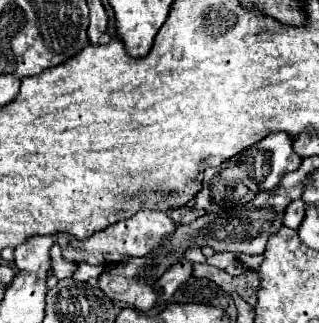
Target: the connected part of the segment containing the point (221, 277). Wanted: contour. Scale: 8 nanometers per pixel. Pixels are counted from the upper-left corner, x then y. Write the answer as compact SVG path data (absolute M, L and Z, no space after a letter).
M192 264L192 276L196 278L208 278L216 282L224 292L236 292L240 294L250 306L256 306L256 292L260 278L256 272L246 272L240 276L230 276L228 272L214 268L210 264Z

